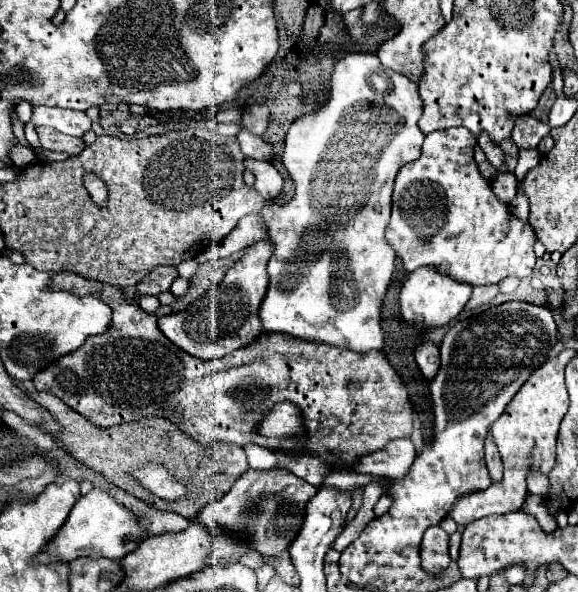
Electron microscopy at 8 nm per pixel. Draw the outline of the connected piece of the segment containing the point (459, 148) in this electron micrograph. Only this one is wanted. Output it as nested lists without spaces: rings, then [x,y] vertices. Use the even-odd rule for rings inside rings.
[[[449,128],[425,136],[421,158],[403,166],[395,180],[393,190],[393,216],[387,228],[387,242],[403,260],[405,270],[413,272],[421,266],[433,266],[445,276],[469,286],[497,284],[499,280],[515,274],[525,278],[535,268],[533,242],[535,234],[527,222],[515,218],[507,204],[499,202],[491,192],[491,184],[481,176],[473,160],[477,138],[467,128]]]

